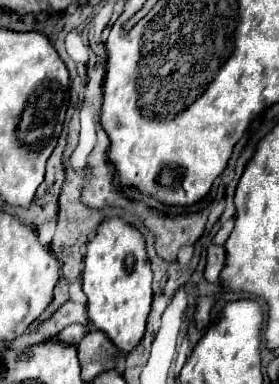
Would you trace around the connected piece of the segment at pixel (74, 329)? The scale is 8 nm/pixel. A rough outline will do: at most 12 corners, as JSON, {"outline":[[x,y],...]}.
{"outline":[[72,324],[56,336],[62,344],[76,346],[86,328]]}

